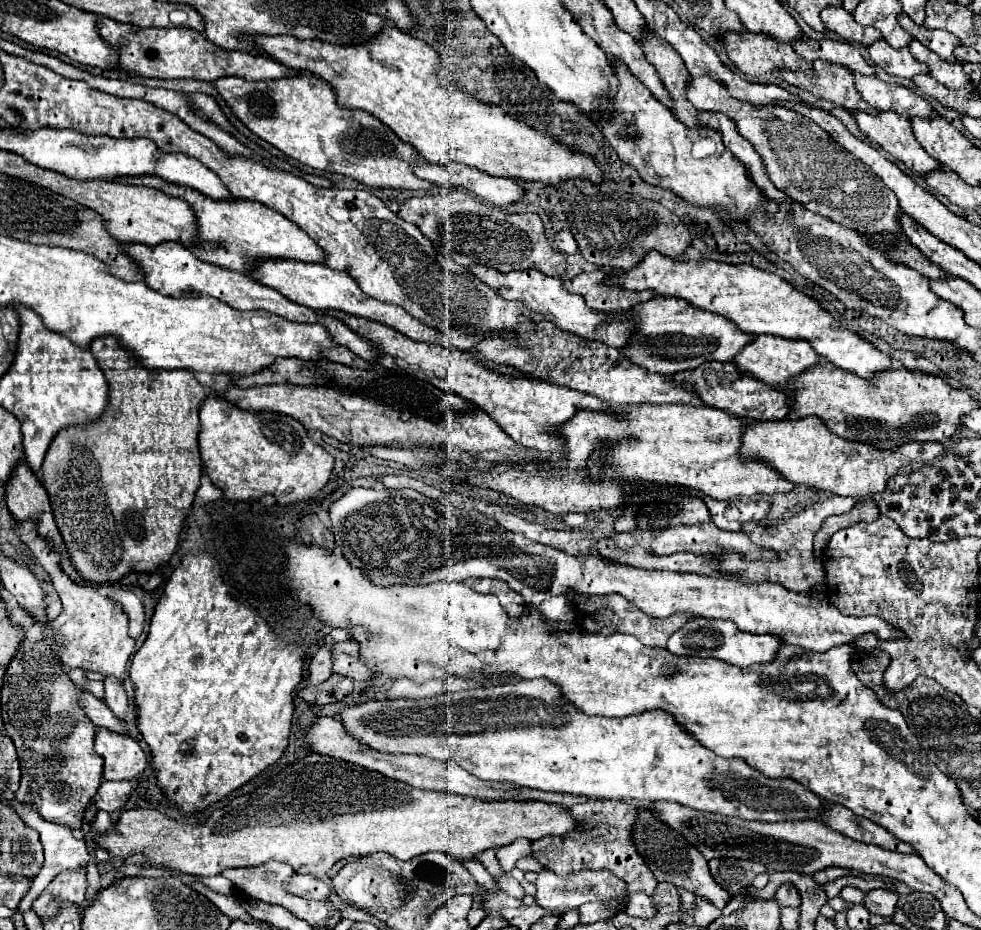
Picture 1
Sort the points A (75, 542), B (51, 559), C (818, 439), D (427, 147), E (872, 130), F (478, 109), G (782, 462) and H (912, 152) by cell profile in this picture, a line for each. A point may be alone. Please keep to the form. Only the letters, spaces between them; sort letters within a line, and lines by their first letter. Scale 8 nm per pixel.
A
B
C G
D F
E H

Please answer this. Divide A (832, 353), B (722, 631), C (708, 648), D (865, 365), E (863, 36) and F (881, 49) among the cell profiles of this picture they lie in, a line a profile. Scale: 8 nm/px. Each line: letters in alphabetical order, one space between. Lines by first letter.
A D
B C
E
F

